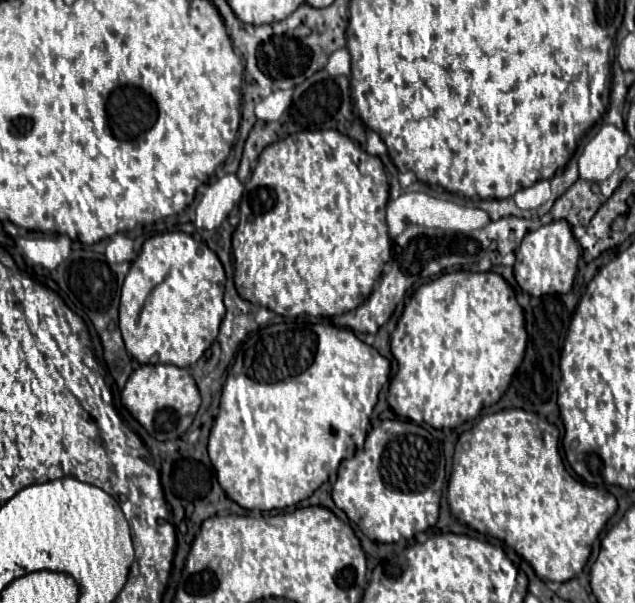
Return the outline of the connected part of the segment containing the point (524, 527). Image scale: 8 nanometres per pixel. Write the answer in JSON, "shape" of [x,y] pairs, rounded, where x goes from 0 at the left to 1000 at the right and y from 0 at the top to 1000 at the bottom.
{"shape":[[[816,677],[759,690],[743,713],[721,726],[706,796],[706,833],[709,849],[724,866],[778,889],[831,929],[847,959],[876,965],[894,965],[917,949],[935,896],[970,849],[970,826],[957,813],[932,809],[898,789],[879,750],[876,706],[841,683]]]}

